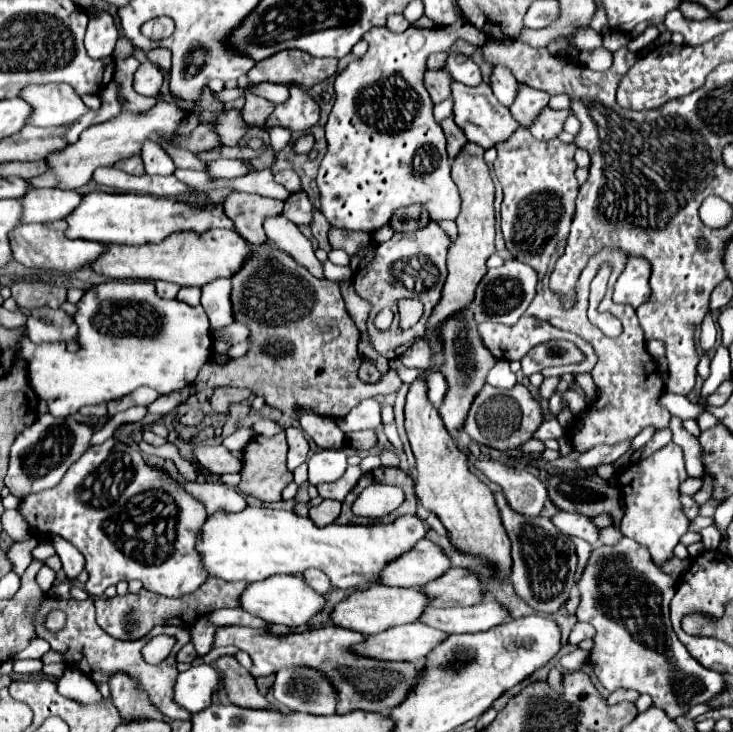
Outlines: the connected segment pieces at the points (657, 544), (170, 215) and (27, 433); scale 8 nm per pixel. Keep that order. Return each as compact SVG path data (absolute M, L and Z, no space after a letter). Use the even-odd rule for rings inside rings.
M668 443L650 457L630 463L626 469L620 469L616 473L616 485L626 503L620 531L626 537L646 545L654 563L664 563L672 555L678 539L690 529L690 519L684 515L680 503L680 483L684 483L686 479L688 475L684 469L682 449L676 443Z
M94 191L82 197L80 207L66 215L64 221L68 223L68 235L72 239L92 239L98 243L126 243L126 245L142 245L142 243L158 243L174 231L208 231L208 229L232 229L234 223L224 215L222 207L188 207L176 203L172 199L162 199L154 195L140 195L140 193L102 193Z
M42 413L36 417L32 427L26 427L16 435L16 441L10 449L10 467L6 473L6 487L18 499L52 489L60 483L64 473L70 469L74 461L78 461L90 447L90 439L94 435L94 427L90 423L80 423L74 417L60 419L50 413Z

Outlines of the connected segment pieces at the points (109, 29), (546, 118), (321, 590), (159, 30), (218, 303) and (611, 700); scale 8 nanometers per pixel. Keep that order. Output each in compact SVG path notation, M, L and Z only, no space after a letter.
M96 11L96 17L90 17L86 39L84 39L84 47L88 55L92 59L110 57L116 41L118 41L118 29L114 25L114 19L104 11Z
M546 107L540 117L534 121L534 125L530 127L530 133L536 137L536 139L542 139L542 141L548 141L548 139L556 139L562 129L564 129L564 121L566 117L570 115L570 111L554 111L550 107Z
M308 569L302 573L304 581L318 593L318 595L326 595L330 589L330 579L320 571L320 569Z
M154 17L146 23L146 37L154 39L154 41L170 37L172 31L174 31L174 23L168 17Z
M214 279L202 289L202 307L210 319L210 325L224 327L230 325L232 305L230 305L230 279Z
M618 689L618 691L614 691L614 693L606 699L606 703L608 703L608 705L616 705L616 703L620 703L620 701L636 701L636 699L638 699L638 693L636 693L636 691Z

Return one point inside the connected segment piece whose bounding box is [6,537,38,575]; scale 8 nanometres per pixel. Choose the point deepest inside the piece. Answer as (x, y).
(19, 554)

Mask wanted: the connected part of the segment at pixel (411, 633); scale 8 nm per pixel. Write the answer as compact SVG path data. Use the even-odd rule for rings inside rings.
M408 623L382 631L380 635L370 635L364 639L364 643L352 647L352 651L372 659L418 661L424 659L442 639L446 639L442 631L424 627L422 623Z

